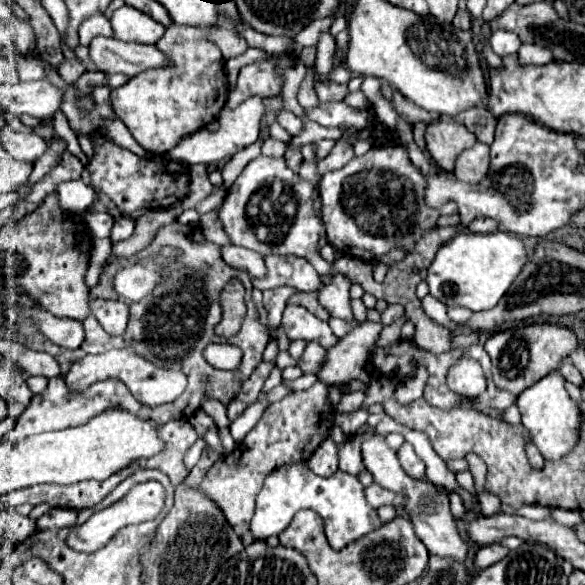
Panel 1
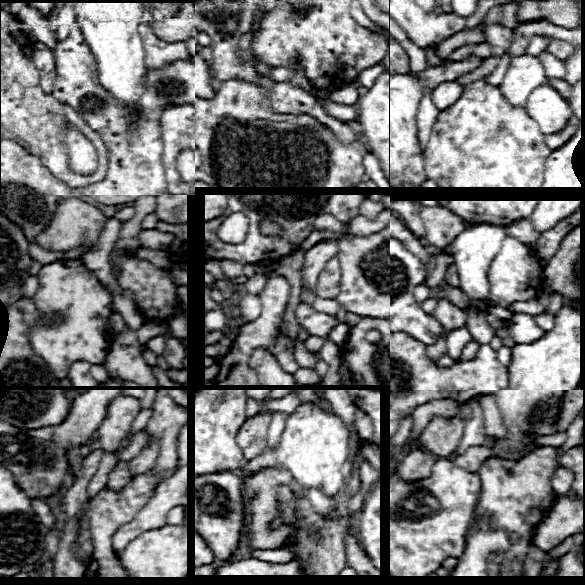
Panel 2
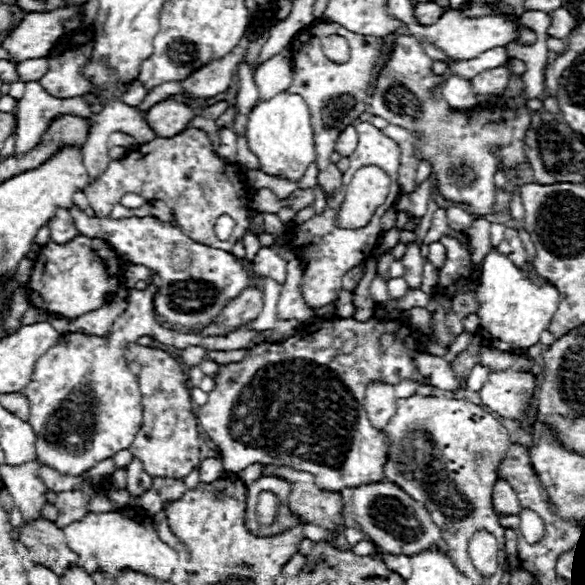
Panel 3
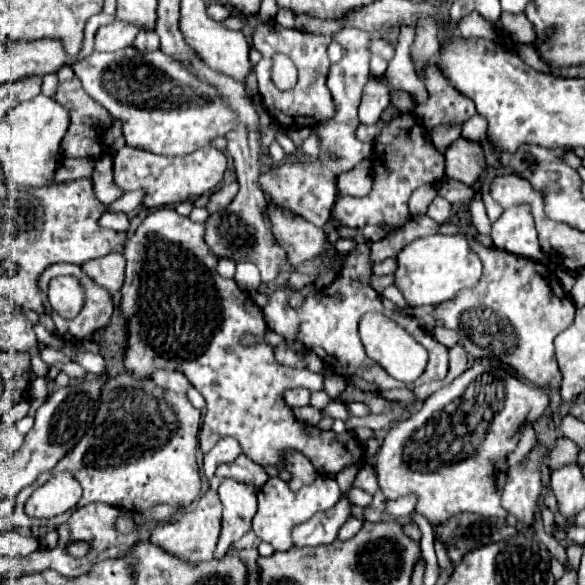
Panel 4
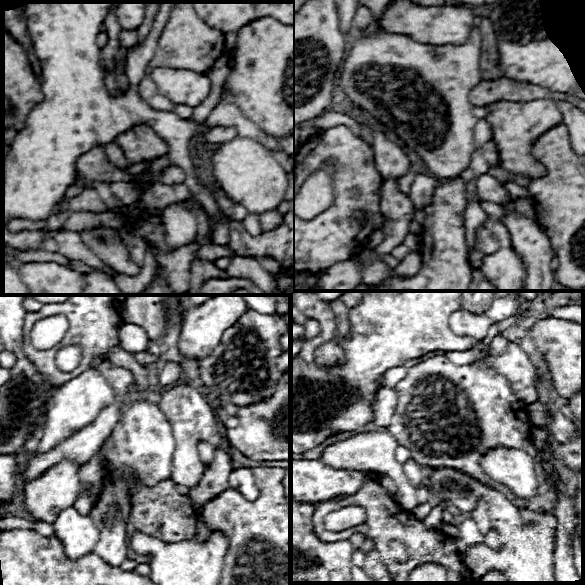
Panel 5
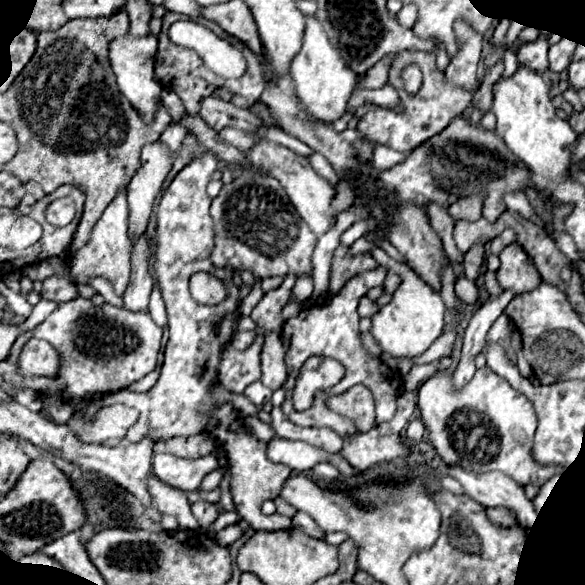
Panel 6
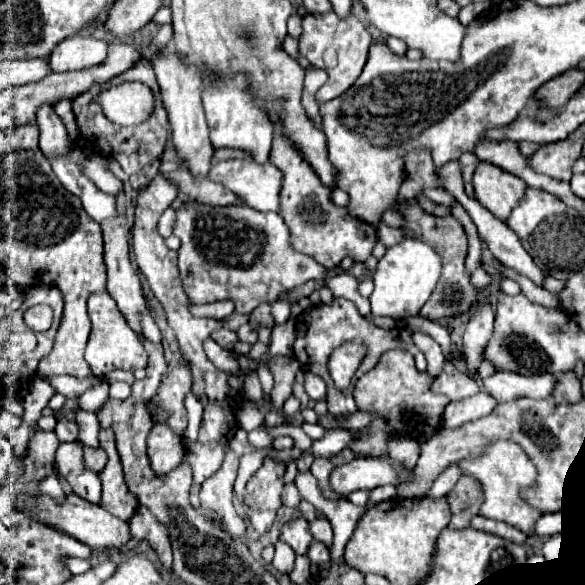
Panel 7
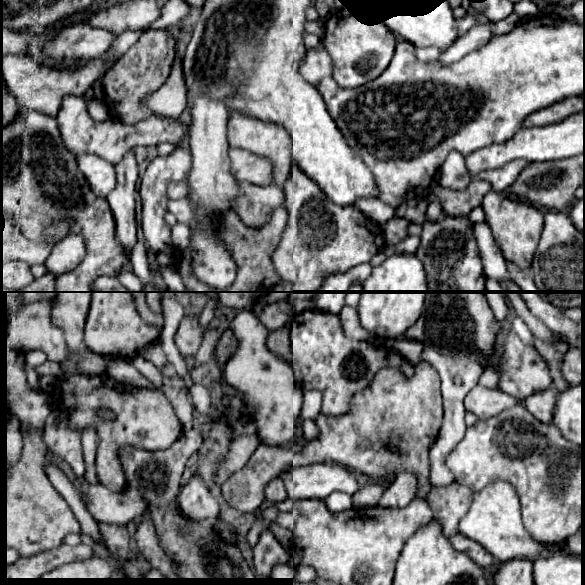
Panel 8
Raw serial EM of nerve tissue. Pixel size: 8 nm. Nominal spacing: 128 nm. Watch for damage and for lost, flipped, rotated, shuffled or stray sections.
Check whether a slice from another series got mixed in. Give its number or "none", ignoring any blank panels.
none

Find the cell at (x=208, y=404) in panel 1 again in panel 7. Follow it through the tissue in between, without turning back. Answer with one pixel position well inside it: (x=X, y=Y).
(x=123, y=283)

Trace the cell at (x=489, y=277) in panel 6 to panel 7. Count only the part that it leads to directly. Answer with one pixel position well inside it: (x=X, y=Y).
(x=541, y=297)

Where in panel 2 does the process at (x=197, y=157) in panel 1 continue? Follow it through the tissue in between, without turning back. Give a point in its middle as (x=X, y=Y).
(x=472, y=252)

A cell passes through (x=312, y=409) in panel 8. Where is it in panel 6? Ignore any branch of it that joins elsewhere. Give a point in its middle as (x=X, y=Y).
(x=274, y=374)

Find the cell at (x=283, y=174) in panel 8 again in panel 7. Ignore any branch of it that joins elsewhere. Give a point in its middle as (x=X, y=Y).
(x=235, y=124)

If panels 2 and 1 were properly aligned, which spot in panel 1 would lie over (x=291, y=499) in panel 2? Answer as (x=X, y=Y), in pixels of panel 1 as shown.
(x=510, y=295)

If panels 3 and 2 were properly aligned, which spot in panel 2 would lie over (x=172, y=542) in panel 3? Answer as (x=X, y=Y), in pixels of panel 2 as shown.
(x=378, y=20)

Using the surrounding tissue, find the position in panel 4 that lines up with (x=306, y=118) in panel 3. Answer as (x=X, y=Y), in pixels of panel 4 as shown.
(x=467, y=292)

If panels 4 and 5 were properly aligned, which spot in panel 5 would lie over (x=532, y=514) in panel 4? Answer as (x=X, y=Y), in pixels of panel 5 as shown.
(x=467, y=11)

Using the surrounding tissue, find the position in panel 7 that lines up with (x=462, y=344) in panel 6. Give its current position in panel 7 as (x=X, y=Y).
(x=468, y=270)

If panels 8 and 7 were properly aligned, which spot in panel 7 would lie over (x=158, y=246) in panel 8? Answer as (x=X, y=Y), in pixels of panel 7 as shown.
(x=151, y=261)

